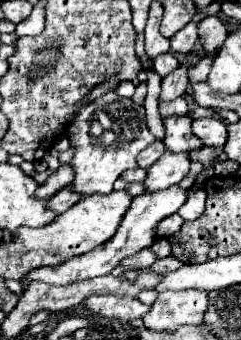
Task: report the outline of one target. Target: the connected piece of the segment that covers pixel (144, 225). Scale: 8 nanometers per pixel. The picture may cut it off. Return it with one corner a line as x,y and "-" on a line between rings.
174,186
174,188
166,188
162,192
154,192
154,194
140,194
132,200
130,208
126,210
126,216
122,218
122,224
118,226
118,232
102,246
94,248
92,252
88,254
82,254
82,256
76,256
74,260
68,260
66,264
60,264
60,266
44,266
44,268
36,268
32,270
30,274
26,274
20,284
22,288
26,290
30,282
46,282
46,284
54,284
54,286
64,286
64,284
72,284
72,282
78,282
78,280
90,280
90,278
96,278
96,276
106,276
110,274
124,258
144,250
144,248
150,248
152,242
154,242
154,228
156,224
170,216
170,214
176,214
176,210
186,202
186,190
182,190
180,186

